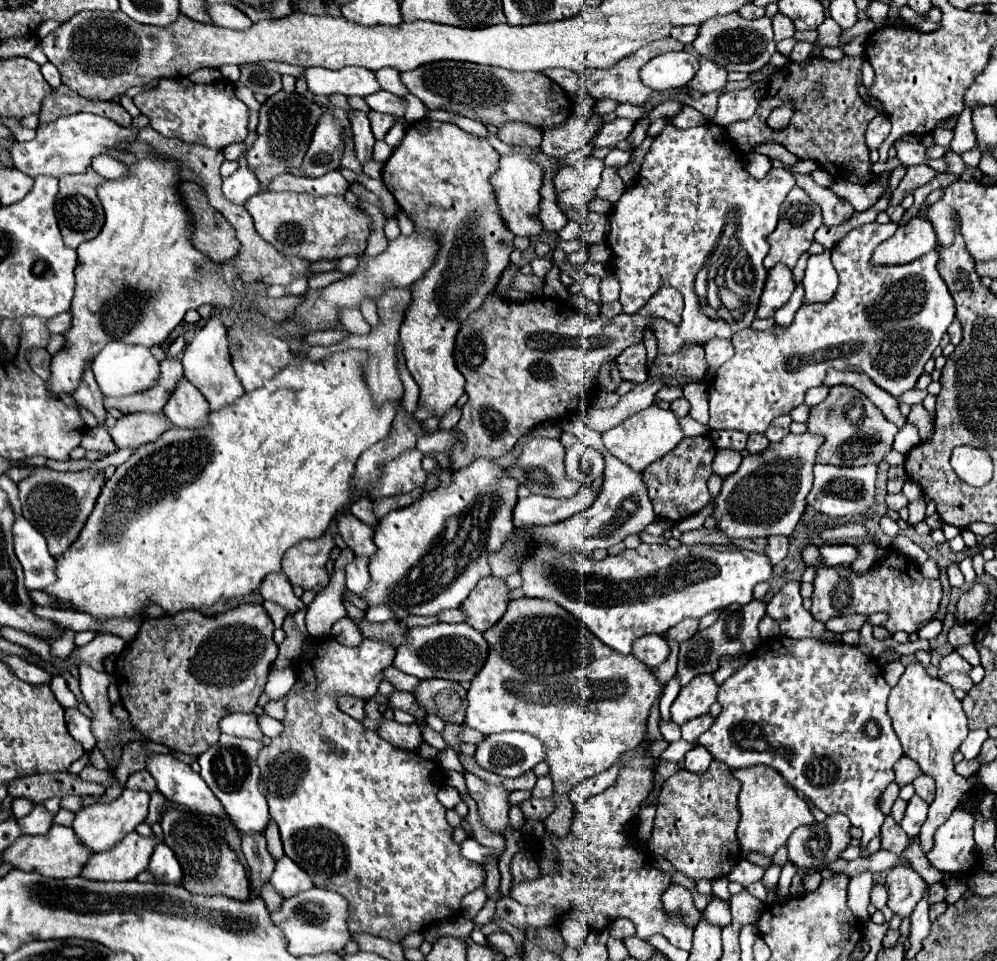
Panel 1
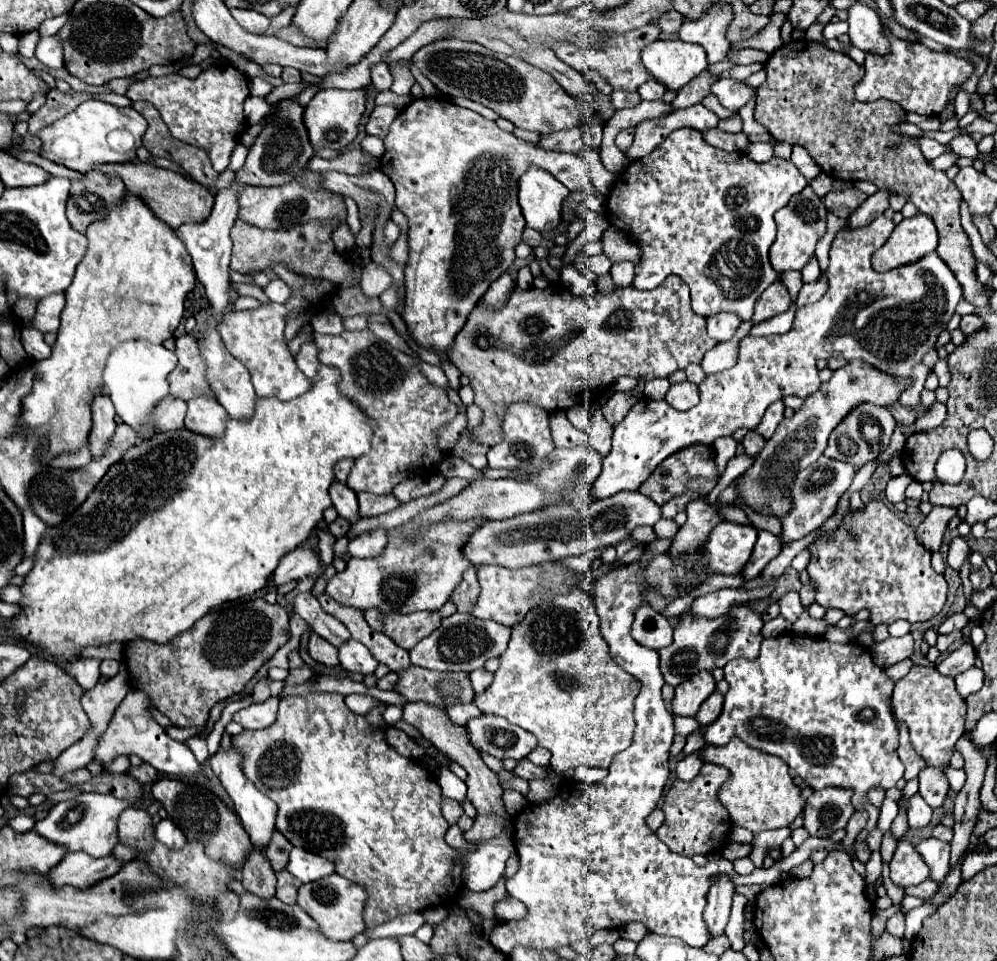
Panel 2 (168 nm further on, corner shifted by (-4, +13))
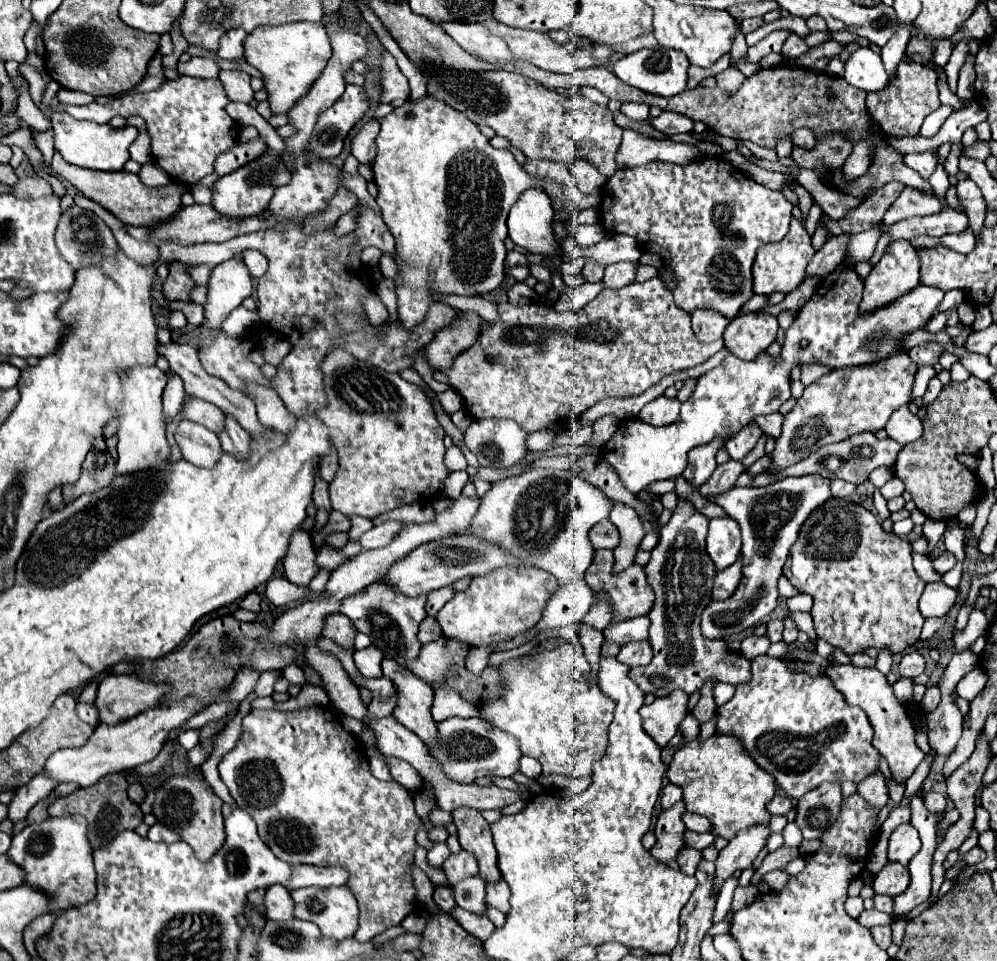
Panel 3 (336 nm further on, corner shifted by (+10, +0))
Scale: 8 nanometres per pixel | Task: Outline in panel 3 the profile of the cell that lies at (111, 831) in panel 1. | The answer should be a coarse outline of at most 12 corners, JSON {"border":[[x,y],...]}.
{"border":[[84,816],[14,834],[8,856],[50,912],[96,896]]}

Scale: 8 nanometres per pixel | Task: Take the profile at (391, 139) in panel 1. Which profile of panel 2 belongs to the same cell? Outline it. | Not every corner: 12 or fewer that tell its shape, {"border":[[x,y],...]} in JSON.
{"border":[[390,67],[390,91],[408,95],[414,85],[408,67]]}

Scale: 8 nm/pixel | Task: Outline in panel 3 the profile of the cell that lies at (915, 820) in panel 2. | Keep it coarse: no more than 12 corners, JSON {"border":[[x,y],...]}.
{"border":[[904,822],[890,836],[888,860],[906,866],[920,848],[918,830]]}

